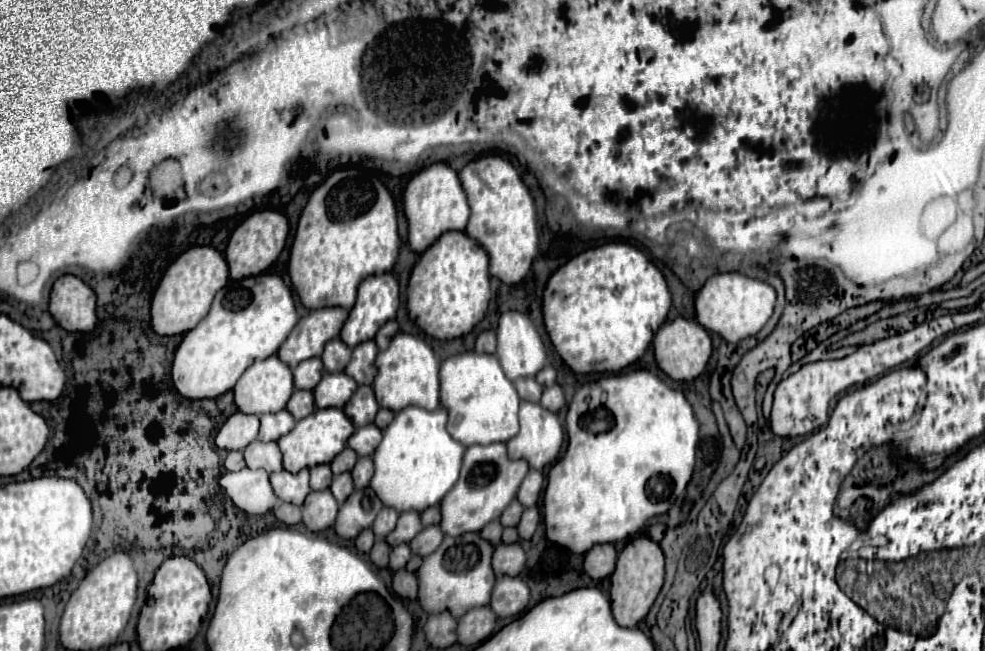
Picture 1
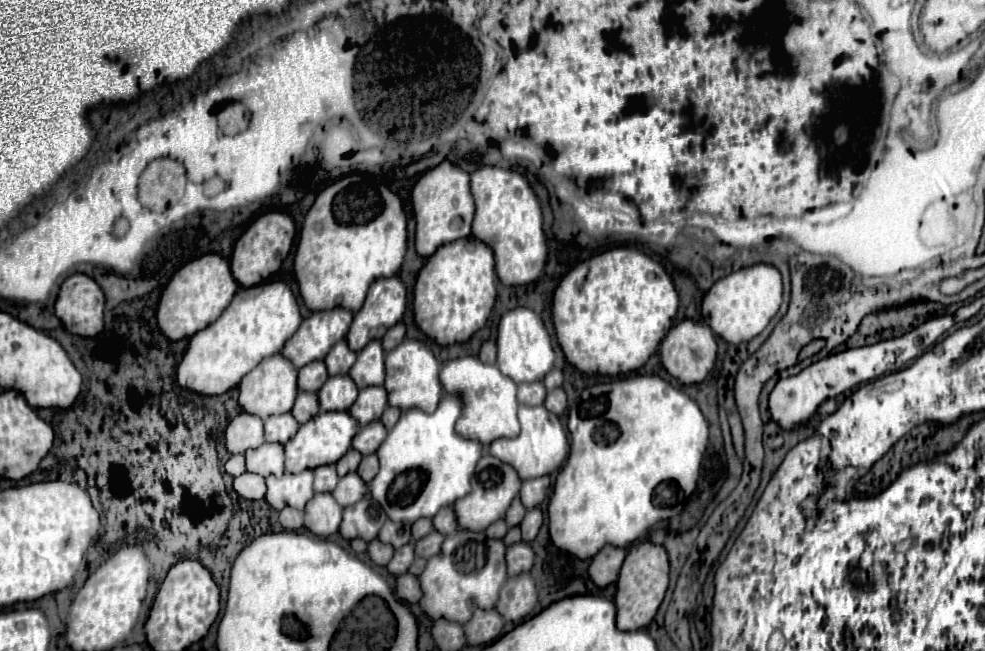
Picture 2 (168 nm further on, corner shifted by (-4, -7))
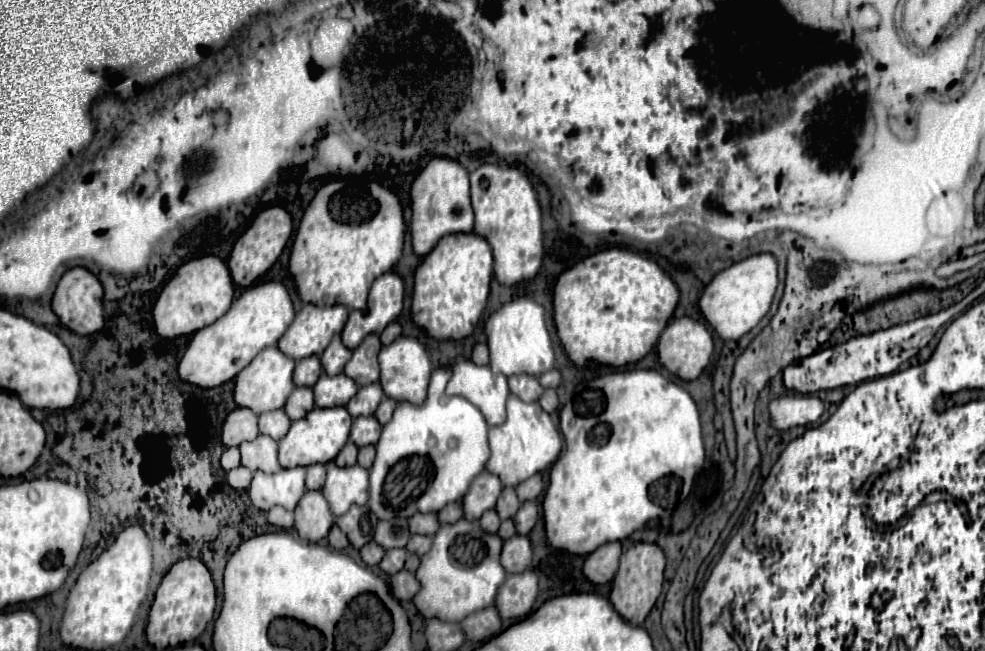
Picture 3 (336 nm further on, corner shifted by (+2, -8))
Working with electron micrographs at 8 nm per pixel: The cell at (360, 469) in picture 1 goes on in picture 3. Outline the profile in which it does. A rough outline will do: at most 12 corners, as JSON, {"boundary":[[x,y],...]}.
{"boundary":[[374,445],[360,447],[358,465],[370,469],[374,463]]}

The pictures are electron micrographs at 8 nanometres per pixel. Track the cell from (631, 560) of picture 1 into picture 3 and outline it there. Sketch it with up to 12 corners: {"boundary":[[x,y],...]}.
{"boundary":[[630,547],[612,581],[610,603],[642,625],[662,591],[664,553]]}

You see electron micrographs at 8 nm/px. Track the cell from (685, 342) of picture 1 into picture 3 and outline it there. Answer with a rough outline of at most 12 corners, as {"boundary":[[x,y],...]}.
{"boundary":[[690,317],[670,321],[660,363],[684,381],[704,371],[708,329]]}

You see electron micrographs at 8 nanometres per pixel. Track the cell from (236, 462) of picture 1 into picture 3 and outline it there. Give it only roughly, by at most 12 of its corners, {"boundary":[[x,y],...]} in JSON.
{"boundary":[[236,447],[222,453],[224,471],[240,465],[240,451]]}

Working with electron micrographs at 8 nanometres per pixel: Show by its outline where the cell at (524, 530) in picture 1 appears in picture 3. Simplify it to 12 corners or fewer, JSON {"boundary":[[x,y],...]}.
{"boundary":[[522,503],[514,523],[518,535],[528,535],[536,525],[538,507]]}

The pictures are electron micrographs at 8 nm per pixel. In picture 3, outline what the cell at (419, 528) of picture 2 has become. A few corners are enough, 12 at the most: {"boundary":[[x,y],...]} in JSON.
{"boundary":[[418,513],[410,533],[434,535],[440,529],[434,513]]}

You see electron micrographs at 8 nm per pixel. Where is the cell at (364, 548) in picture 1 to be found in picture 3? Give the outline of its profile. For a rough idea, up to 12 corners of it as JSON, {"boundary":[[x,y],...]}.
{"boundary":[[334,525],[328,541],[334,549],[346,549],[348,537]]}

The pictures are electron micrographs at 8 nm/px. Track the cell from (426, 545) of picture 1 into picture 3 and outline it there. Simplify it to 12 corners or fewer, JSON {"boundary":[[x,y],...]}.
{"boundary":[[412,535],[406,551],[422,557],[432,547],[432,537]]}

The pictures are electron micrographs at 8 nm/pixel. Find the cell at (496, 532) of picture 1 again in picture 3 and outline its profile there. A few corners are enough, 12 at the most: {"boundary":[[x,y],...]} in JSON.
{"boundary":[[494,509],[484,513],[480,527],[486,533],[496,533],[500,517]]}

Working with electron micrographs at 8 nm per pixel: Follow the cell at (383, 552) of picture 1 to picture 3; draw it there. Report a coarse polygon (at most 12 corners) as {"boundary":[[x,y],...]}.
{"boundary":[[374,541],[360,549],[362,561],[372,567],[382,561],[384,549]]}

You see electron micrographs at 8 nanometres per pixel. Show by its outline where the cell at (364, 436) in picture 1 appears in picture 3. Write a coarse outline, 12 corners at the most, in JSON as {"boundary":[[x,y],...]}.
{"boundary":[[376,417],[352,421],[350,441],[356,447],[374,445],[382,425]]}

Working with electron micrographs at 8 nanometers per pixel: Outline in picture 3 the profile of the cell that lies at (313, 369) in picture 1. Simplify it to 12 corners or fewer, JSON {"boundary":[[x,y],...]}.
{"boundary":[[318,357],[296,363],[294,383],[316,385],[322,373]]}

